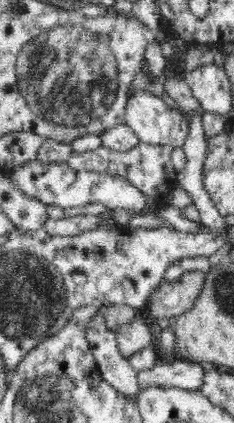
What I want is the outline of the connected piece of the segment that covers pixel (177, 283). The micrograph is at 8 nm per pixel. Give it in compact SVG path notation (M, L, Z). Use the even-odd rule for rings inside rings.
M200 271L182 274L172 281L164 281L154 291L147 308L152 315L162 319L164 317L172 320L192 310L199 301L207 274Z

